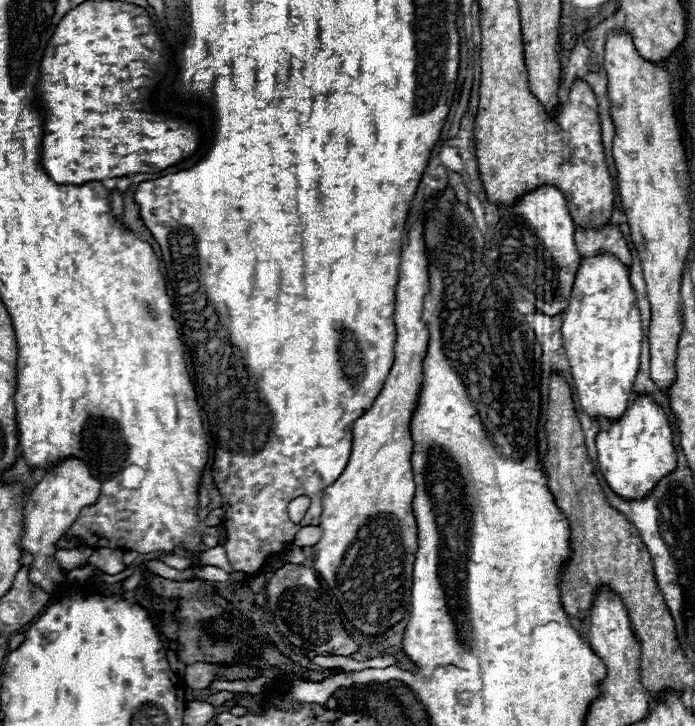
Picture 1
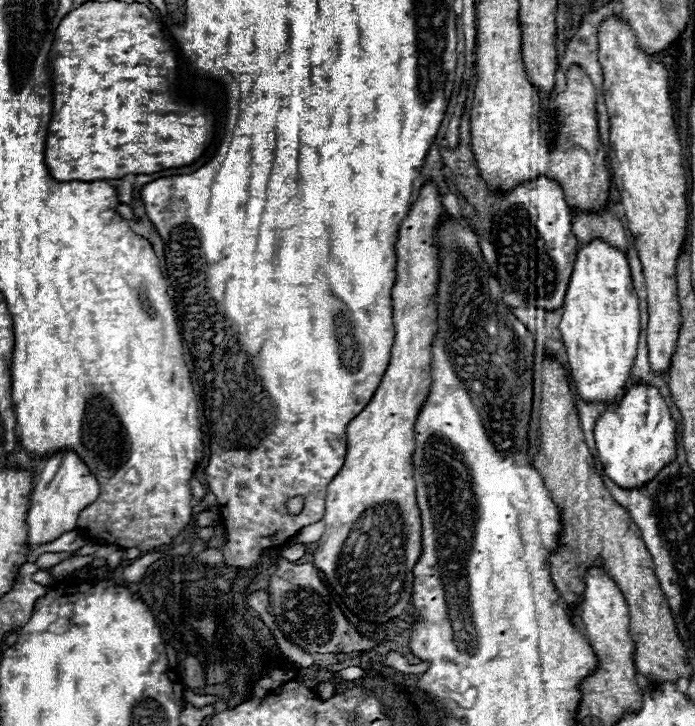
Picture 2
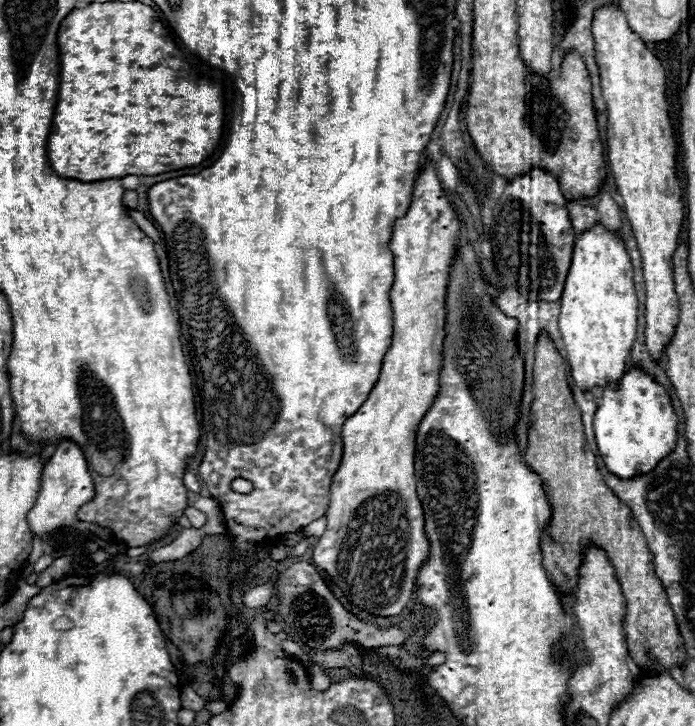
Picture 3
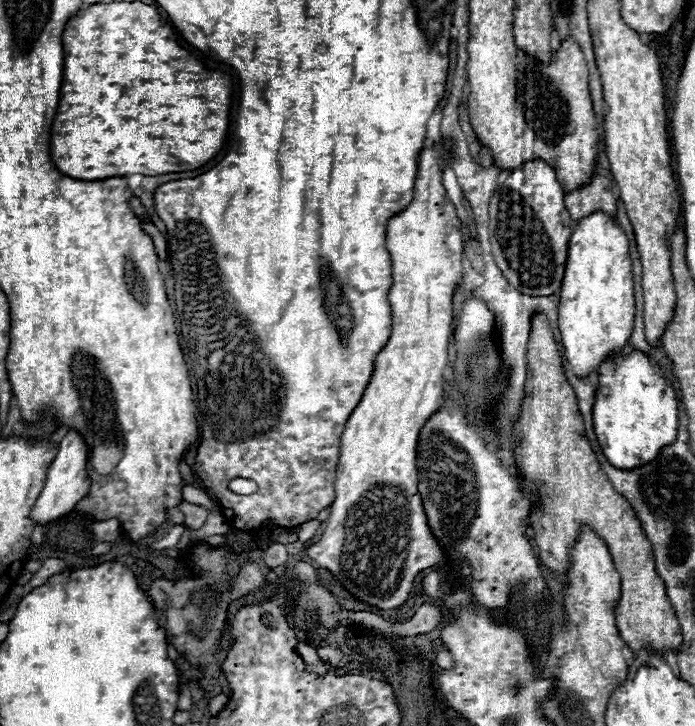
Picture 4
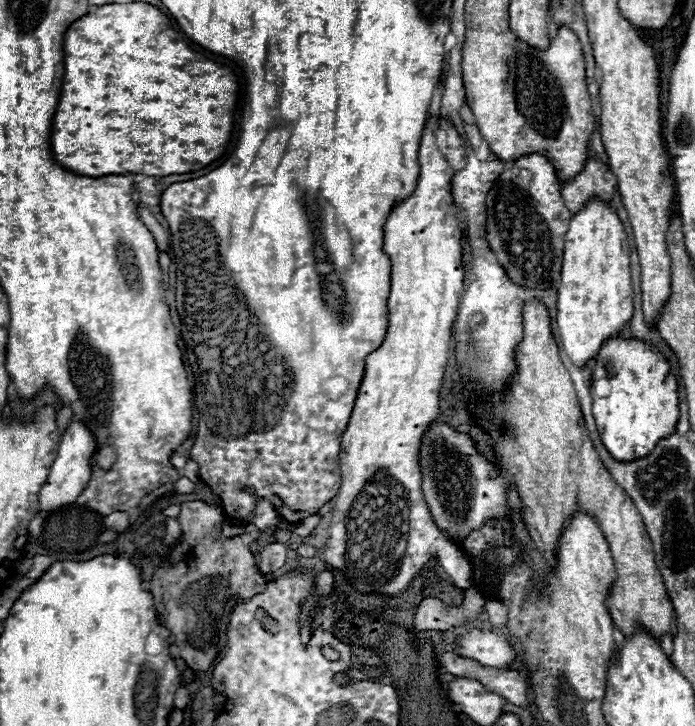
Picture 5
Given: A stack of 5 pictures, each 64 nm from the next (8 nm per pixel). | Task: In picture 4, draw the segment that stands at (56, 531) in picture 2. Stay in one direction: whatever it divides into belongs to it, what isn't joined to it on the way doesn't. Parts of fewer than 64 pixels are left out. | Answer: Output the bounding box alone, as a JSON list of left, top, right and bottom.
[30,430,90,524]

